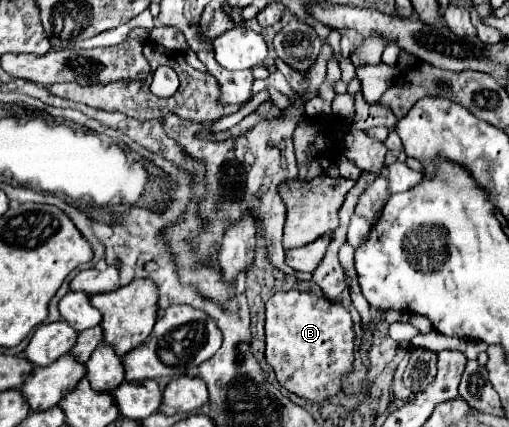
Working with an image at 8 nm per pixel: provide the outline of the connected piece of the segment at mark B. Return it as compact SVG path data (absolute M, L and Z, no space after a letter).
M289 290L273 294L265 308L265 358L283 388L321 402L341 388L341 376L351 370L355 332L351 314L327 298Z

